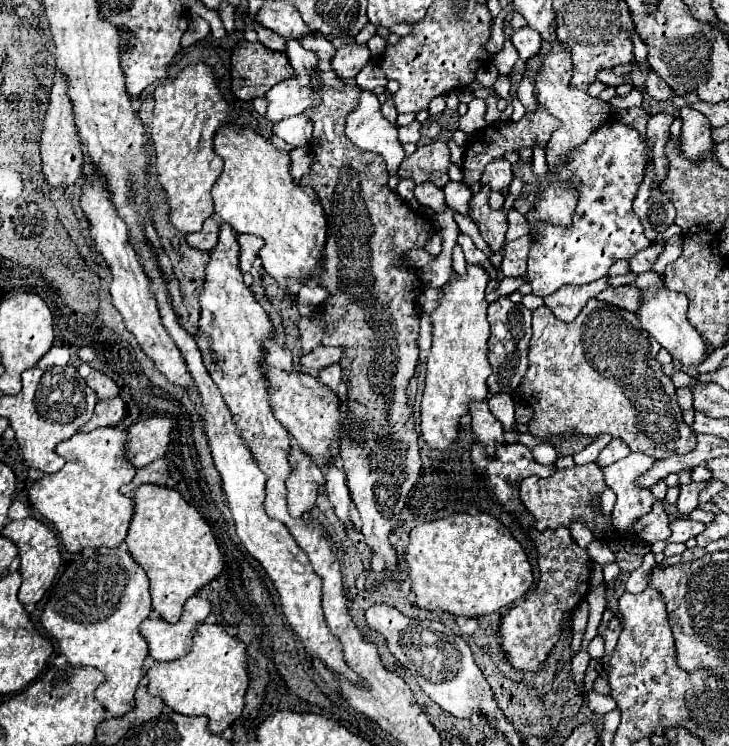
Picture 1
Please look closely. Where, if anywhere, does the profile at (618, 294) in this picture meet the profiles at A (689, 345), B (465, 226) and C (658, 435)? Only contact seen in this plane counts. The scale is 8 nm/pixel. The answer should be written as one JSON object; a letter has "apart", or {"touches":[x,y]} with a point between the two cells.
{"A":{"touches":[639,301]},"B":"apart","C":{"touches":[614,305]}}

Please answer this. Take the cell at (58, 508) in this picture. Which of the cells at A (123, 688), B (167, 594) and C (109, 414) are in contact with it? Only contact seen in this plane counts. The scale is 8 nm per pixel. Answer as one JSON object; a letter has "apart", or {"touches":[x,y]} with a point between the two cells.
{"A":{"touches":[105,546]},"B":{"touches":[130,519]},"C":{"touches":[98,427]}}

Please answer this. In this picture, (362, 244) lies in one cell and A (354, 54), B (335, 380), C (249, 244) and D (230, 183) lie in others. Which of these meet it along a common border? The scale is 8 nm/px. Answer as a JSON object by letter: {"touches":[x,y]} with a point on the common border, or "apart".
{"A":{"touches":[339,77]},"B":{"touches":[343,381]},"C":"apart","D":{"touches":[327,225]}}

